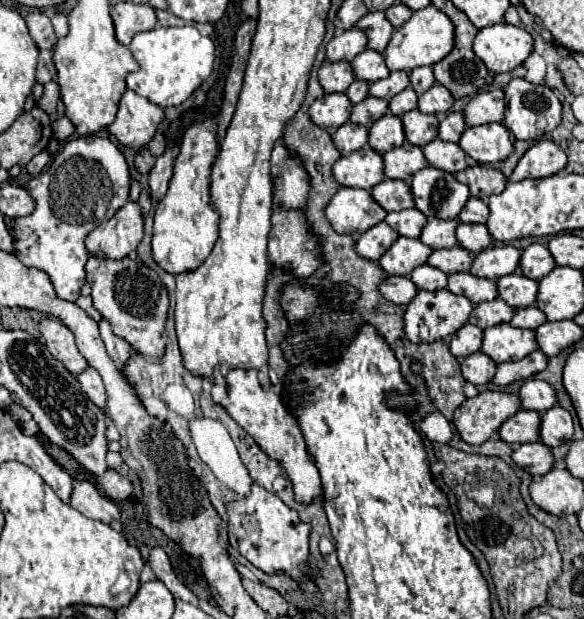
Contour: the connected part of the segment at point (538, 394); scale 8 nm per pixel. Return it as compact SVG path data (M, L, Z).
M527 379L519 391L521 397L521 407L523 409L533 409L533 411L547 411L557 403L555 389L547 381L537 381L537 379Z

